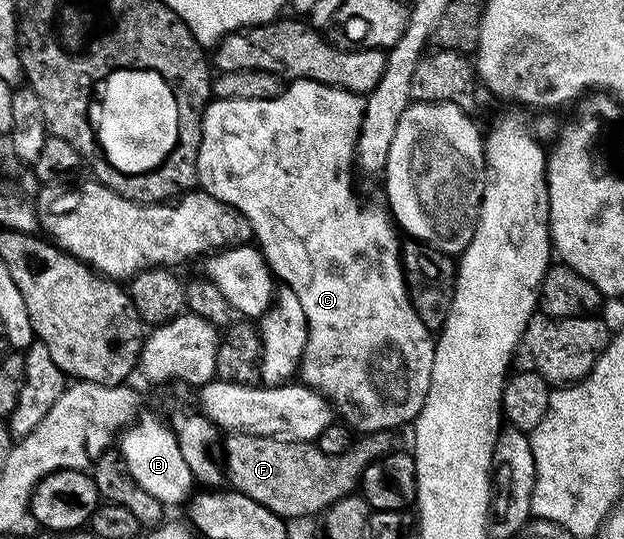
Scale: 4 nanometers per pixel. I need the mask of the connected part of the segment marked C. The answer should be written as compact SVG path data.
M308 78L292 81L280 94L269 100L215 98L207 103L207 108L203 111L203 135L197 156L197 182L202 193L229 203L234 210L247 217L254 241L270 266L271 273L282 285L297 292L297 300L301 300L301 308L305 308L307 321L307 343L297 371L303 385L310 386L326 397L334 407L334 413L356 431L391 432L394 431L394 426L403 426L406 422L407 425L414 423L415 417L425 404L425 396L429 392L429 376L433 376L435 338L432 331L427 330L425 324L421 324L421 316L417 316L411 303L407 282L403 278L401 238L397 233L396 223L382 205L362 206L355 195L355 186L351 183L351 170L353 174L355 166L355 145L359 139L364 103L362 94L354 94L339 86L326 86Z

